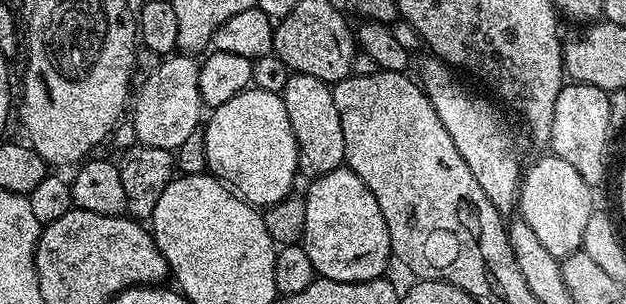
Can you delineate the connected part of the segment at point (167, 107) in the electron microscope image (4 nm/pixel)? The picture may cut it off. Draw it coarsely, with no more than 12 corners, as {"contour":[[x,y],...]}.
{"contour":[[169,55],[136,90],[133,133],[175,151],[203,121],[201,66]]}

